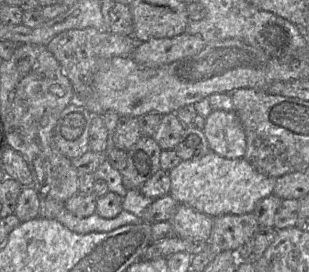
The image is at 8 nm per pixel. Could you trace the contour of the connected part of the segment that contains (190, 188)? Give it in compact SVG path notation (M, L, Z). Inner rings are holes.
M209 151L200 158L182 161L169 171L170 195L180 205L187 205L213 218L253 213L257 203L273 194L274 177L258 172L244 157L228 159Z

